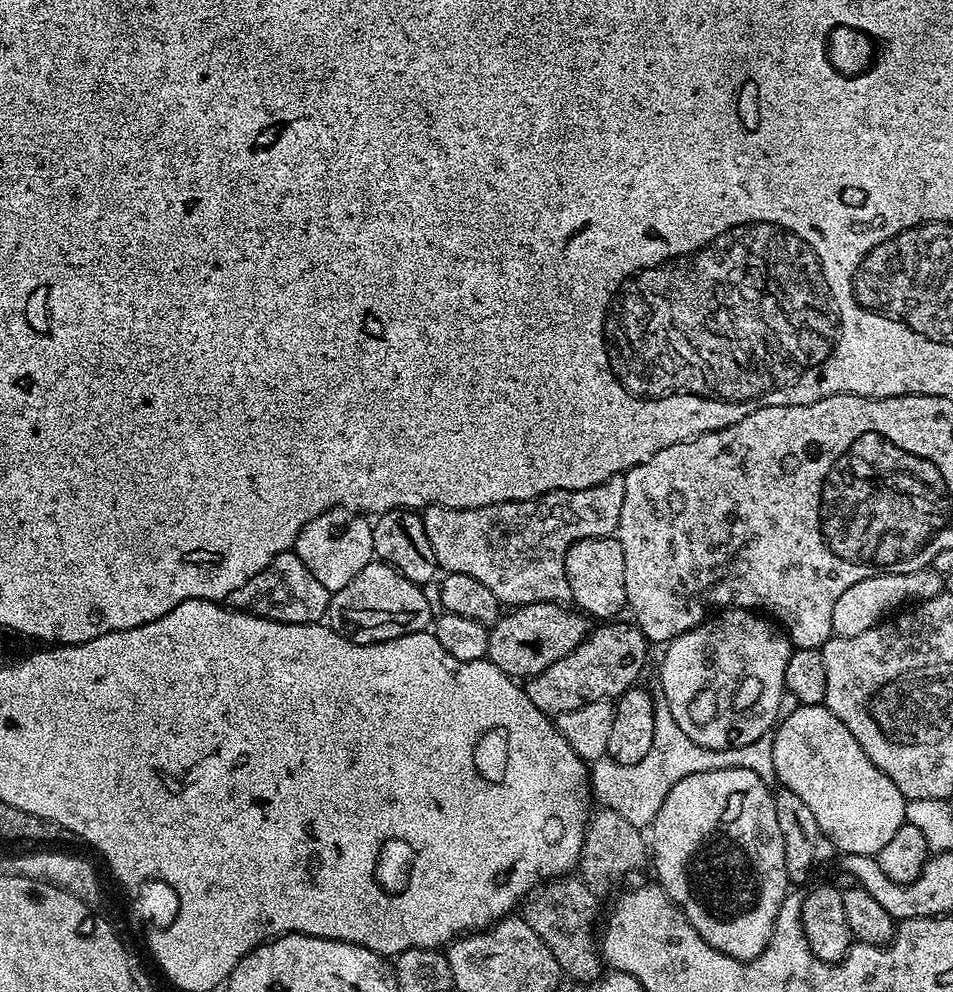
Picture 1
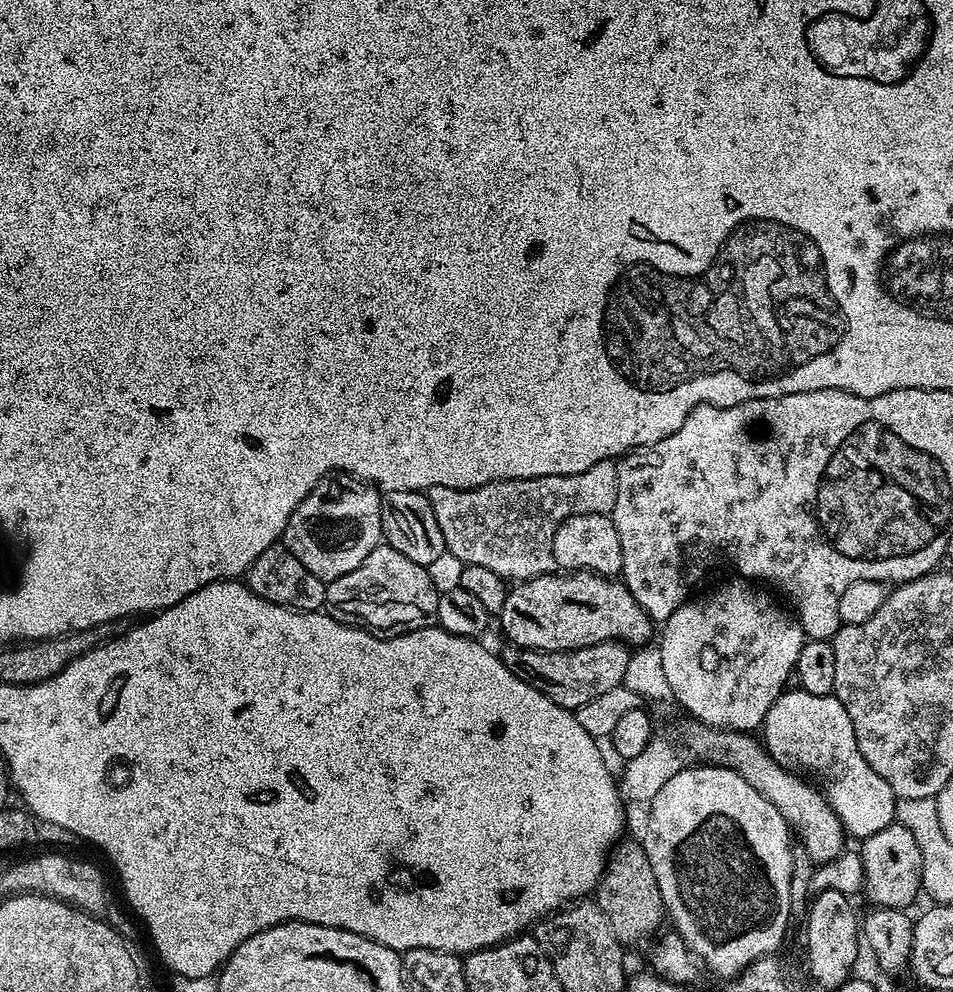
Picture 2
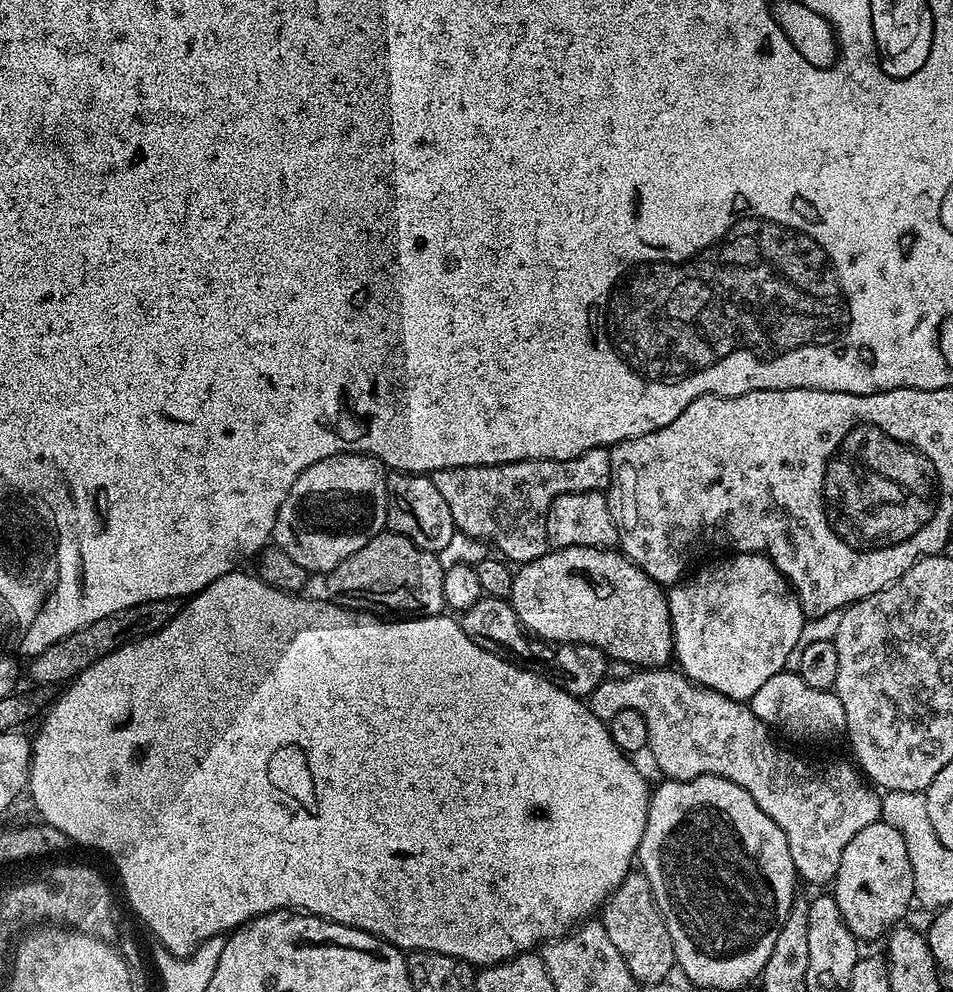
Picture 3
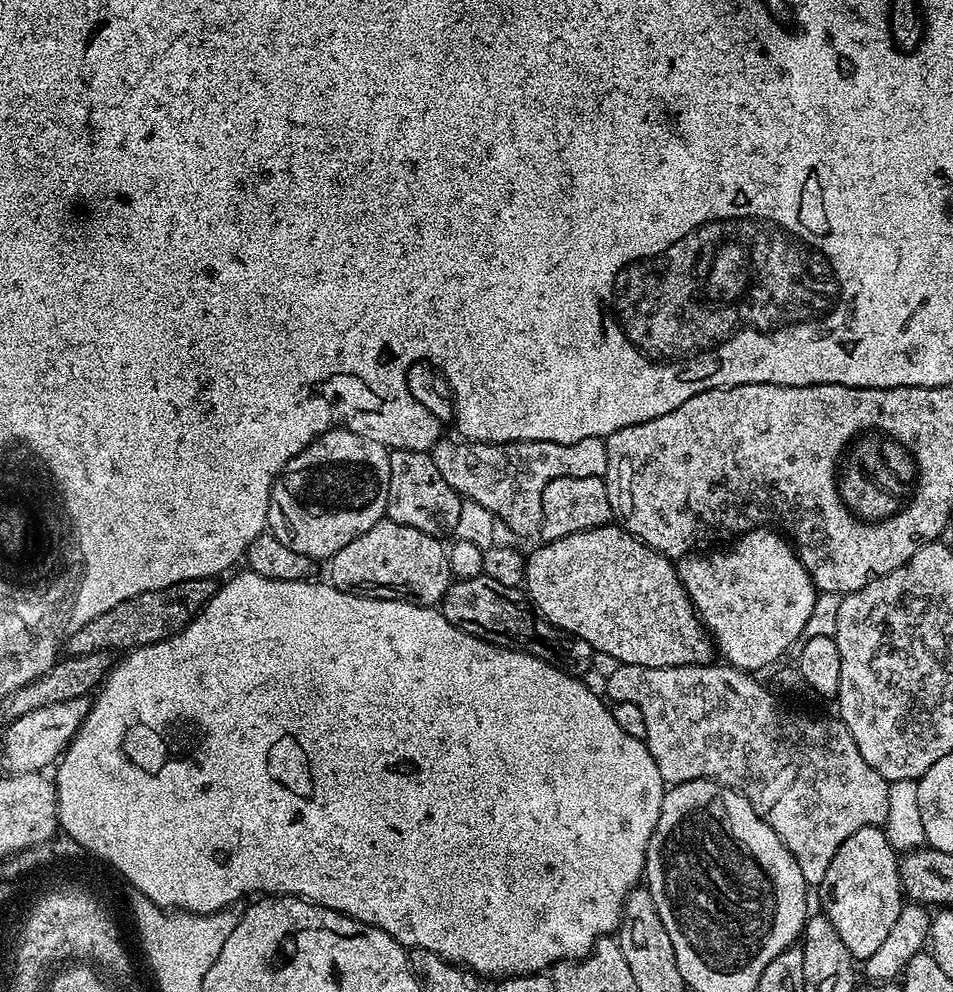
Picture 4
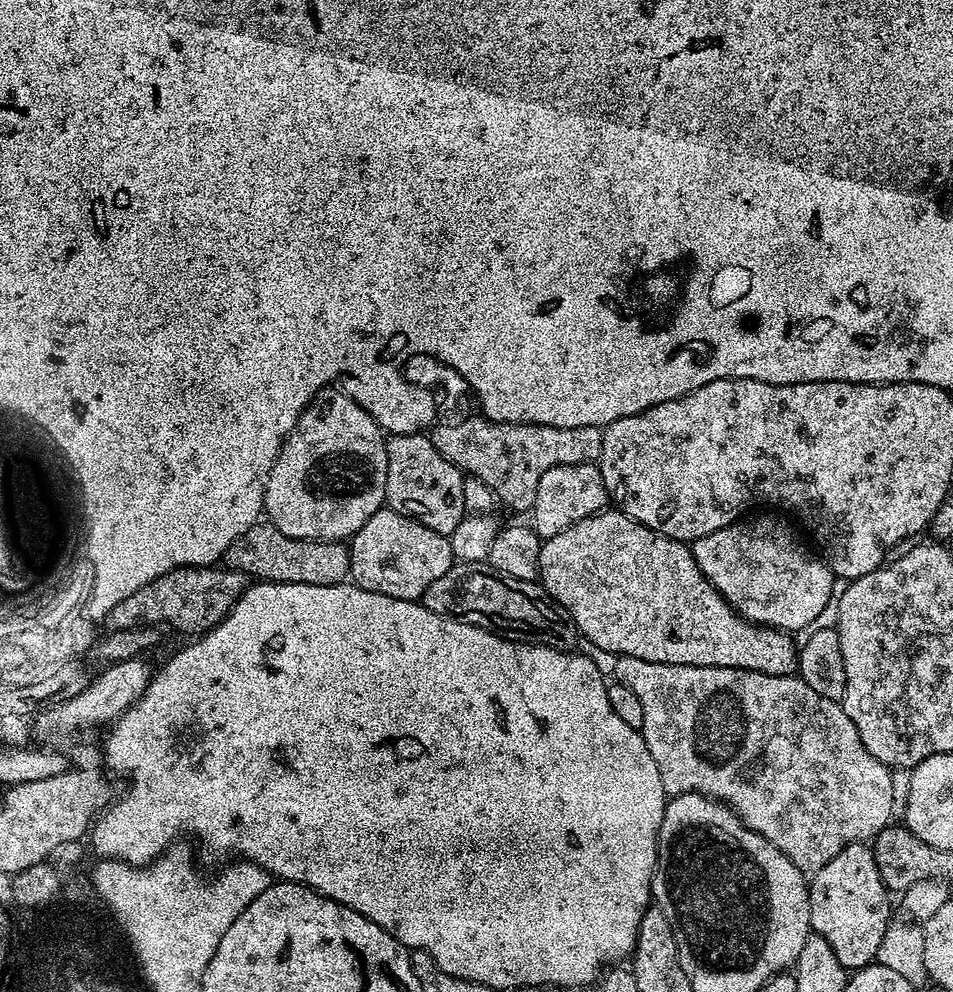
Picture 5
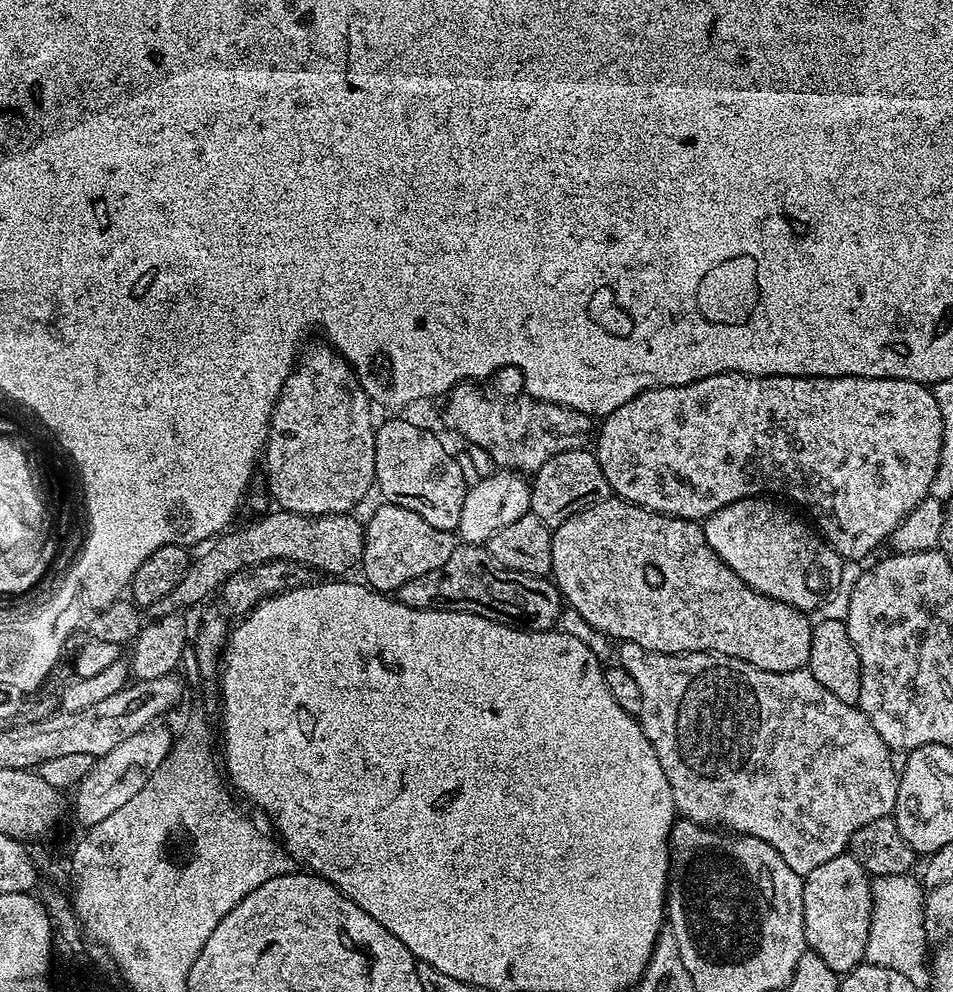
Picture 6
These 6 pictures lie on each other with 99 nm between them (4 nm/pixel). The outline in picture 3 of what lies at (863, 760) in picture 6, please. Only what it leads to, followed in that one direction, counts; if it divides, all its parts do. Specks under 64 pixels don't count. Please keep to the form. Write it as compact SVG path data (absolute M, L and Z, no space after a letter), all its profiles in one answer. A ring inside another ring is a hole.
M649 668L618 681L605 679L586 698L588 709L605 722L618 710L638 710L646 718L647 751L652 752L653 762L667 779L721 776L742 786L786 834L797 877L803 883L831 885L846 842L858 830L866 830L866 826L880 820L877 789L851 763L832 760L829 764L807 764L788 752L779 752L769 725L762 723L747 703L732 700L670 669Z

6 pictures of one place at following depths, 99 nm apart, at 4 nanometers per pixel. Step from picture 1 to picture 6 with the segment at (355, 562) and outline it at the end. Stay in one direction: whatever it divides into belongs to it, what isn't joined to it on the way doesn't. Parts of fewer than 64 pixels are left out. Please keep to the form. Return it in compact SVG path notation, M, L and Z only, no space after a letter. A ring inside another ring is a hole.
M320 342L317 348L307 348L299 353L272 410L272 425L268 428L262 464L268 467L268 492L276 499L277 509L303 516L343 516L351 513L352 507L368 491L373 491L376 482L374 405L366 390L362 390L352 367L335 348L324 342Z

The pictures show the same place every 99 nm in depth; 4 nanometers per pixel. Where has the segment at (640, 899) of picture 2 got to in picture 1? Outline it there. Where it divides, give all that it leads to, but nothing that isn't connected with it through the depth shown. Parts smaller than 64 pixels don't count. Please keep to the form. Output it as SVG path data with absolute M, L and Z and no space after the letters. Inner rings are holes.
M603 806L597 807L589 815L588 829L584 831L584 845L580 851L578 876L596 897L604 898L611 888L619 889L619 884L627 876L634 875L649 860L650 844L640 826Z

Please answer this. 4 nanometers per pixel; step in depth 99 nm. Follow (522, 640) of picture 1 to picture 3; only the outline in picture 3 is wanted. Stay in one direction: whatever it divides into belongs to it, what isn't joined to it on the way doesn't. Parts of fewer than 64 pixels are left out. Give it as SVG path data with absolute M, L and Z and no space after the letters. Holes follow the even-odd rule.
M570 546L552 548L543 556L527 560L515 569L510 603L525 629L533 637L541 636L541 641L589 644L602 650L605 656L622 659L640 670L663 668L673 659L672 619L665 589L619 550Z

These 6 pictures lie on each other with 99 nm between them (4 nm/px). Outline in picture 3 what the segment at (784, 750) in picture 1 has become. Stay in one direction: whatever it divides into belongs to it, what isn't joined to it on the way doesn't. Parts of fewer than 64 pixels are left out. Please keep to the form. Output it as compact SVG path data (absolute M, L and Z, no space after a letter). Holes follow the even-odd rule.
M799 671L774 674L774 678L766 681L758 694L752 696L750 707L762 723L773 729L785 728L788 732L797 732L800 736L828 736L831 732L845 731L846 714L835 691L810 686L800 677Z

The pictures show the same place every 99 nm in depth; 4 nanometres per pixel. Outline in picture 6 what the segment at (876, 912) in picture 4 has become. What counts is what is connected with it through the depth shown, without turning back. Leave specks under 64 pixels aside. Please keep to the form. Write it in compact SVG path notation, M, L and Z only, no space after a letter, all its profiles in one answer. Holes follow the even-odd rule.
M851 854L830 858L803 877L804 942L807 951L818 954L837 974L853 972L865 963L870 933L872 881L866 869Z

